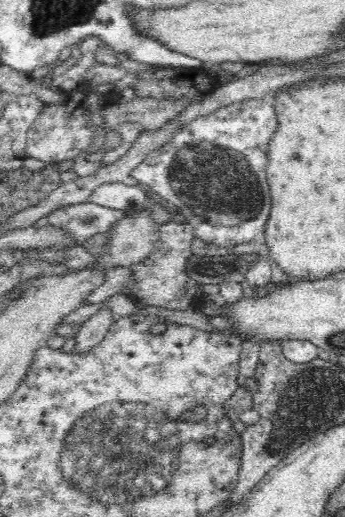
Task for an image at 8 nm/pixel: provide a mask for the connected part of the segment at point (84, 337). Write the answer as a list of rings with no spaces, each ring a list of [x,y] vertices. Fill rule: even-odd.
[[[99,309],[87,322],[79,326],[76,338],[72,339],[71,349],[82,353],[88,351],[92,346],[97,346],[101,340],[105,339],[115,319],[116,316],[111,309]]]

